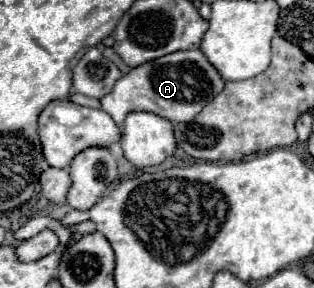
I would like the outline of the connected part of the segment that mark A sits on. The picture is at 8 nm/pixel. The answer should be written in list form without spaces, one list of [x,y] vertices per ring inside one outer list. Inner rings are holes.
[[[199,48],[181,50],[131,68],[117,80],[113,92],[101,98],[101,108],[115,120],[117,126],[123,124],[129,112],[137,110],[157,114],[171,122],[189,122],[203,108],[203,104],[211,102],[223,90],[223,86],[225,82],[219,72],[209,64]]]

